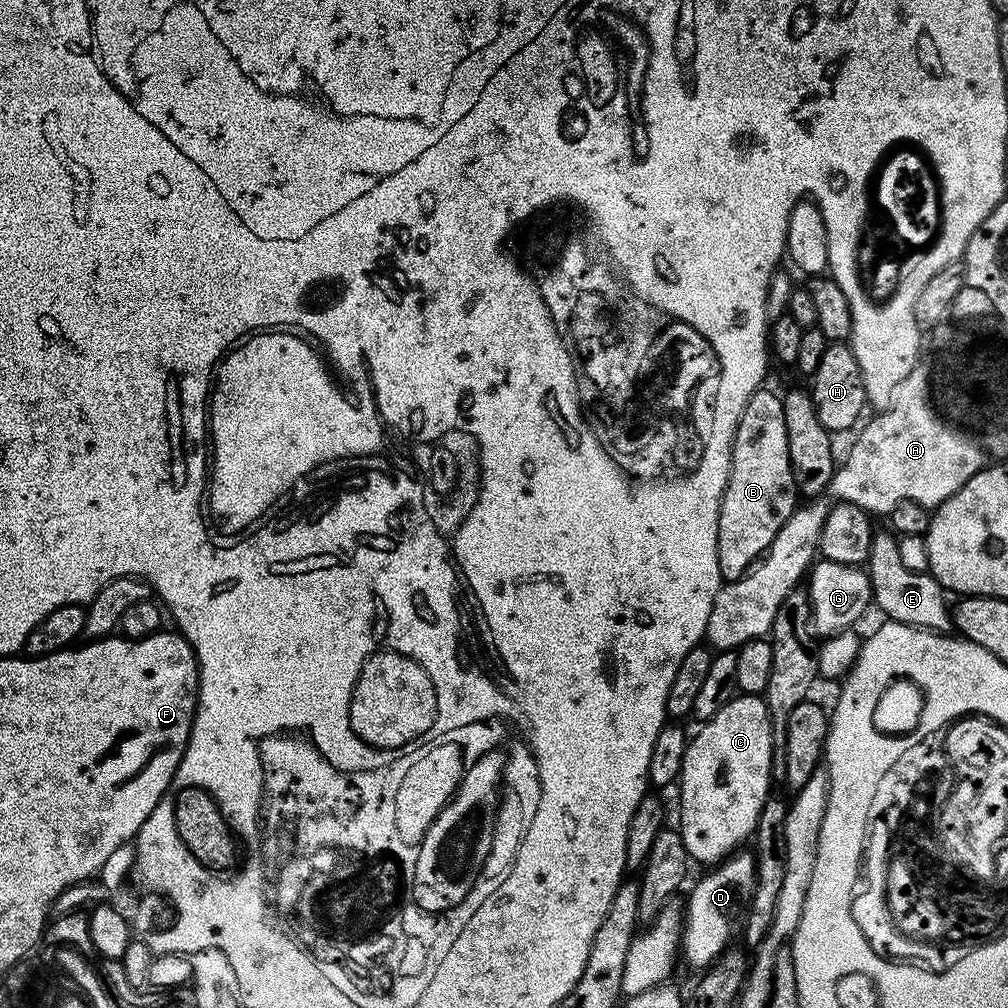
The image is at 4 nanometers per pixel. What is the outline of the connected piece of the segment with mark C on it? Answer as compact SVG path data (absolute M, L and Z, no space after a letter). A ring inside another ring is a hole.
M737 694L732 697L730 702L726 702L726 706L722 706L722 710L718 710L718 714L714 714L710 719L703 721L697 728L700 729L697 730L696 736L694 732L694 735L688 741L688 749L684 755L680 779L678 781L678 789L680 788L680 825L678 825L678 831L682 842L686 846L689 857L691 857L695 863L697 860L700 864L708 864L704 866L716 866L721 862L727 861L729 857L743 845L740 843L742 843L747 836L749 839L749 837L755 833L756 823L762 814L762 806L769 798L770 789L768 789L768 787L772 784L772 755L774 755L772 746L772 723L768 717L768 707L766 706L763 695L745 696L743 694Z

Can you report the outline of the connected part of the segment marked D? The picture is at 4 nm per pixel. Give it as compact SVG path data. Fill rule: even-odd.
M740 850L727 862L713 867L696 885L688 896L688 912L686 908L686 923L682 928L682 944L688 948L688 960L699 970L707 969L724 952L725 948L733 943L732 935L737 935L742 921L748 910L748 903L752 900L754 886L756 885L756 857L751 851Z

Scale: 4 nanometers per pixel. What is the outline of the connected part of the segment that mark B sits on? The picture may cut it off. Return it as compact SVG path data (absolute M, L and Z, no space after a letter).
M764 386L753 392L750 402L746 402L746 410L742 410L742 418L738 422L738 430L732 443L732 465L718 514L716 549L721 581L742 578L764 555L770 542L774 542L774 534L782 530L782 526L792 517L797 507L798 493L790 466L790 446L786 446L786 414L782 414L782 399L779 395L775 396L768 386Z

